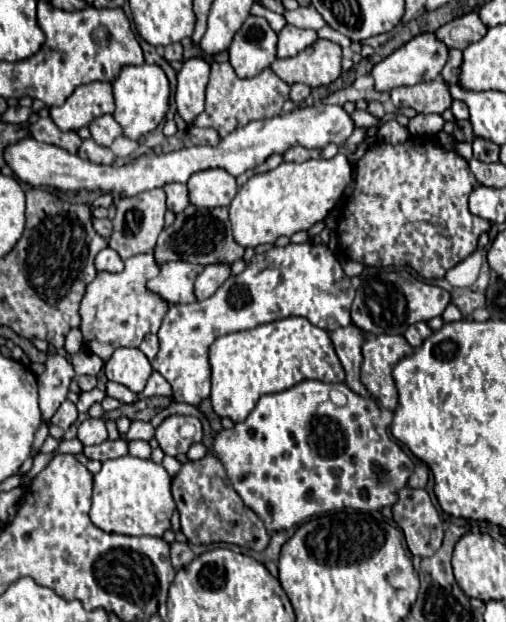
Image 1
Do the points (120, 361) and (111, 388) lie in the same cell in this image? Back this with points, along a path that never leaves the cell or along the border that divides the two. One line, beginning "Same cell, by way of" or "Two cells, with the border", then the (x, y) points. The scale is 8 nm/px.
Two cells, with the border (108, 382), (121, 383), (122, 385), (128, 387), (130, 391), (134, 391), (134, 393), (140, 395)

